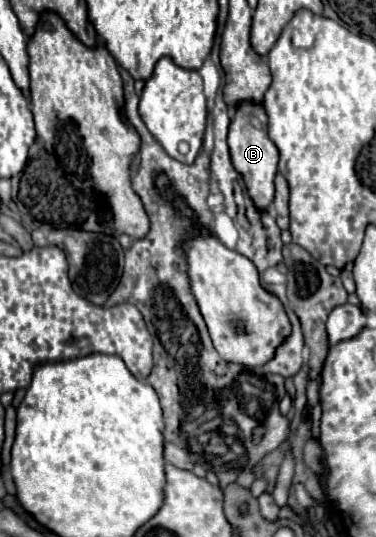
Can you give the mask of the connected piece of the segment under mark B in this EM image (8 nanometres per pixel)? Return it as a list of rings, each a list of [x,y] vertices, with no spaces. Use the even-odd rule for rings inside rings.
[[[241,101],[237,105],[237,111],[229,125],[229,149],[231,149],[233,167],[243,175],[253,203],[261,211],[265,211],[267,205],[273,201],[273,193],[275,193],[273,179],[277,173],[279,151],[277,151],[275,143],[267,137],[267,115],[265,115],[265,109],[261,103]]]

